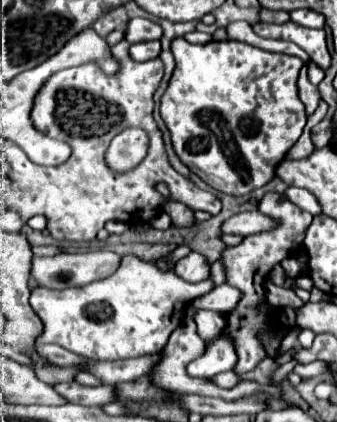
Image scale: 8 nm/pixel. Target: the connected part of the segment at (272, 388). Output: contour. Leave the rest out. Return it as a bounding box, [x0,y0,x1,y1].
[146,319,282,401]

